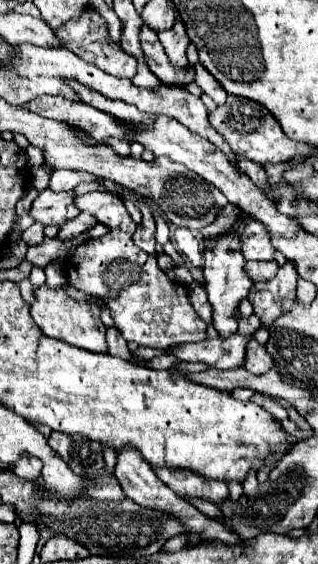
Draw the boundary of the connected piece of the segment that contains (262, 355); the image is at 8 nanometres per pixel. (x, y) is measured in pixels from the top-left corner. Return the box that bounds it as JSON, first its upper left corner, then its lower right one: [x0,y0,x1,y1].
[243,339,273,375]

